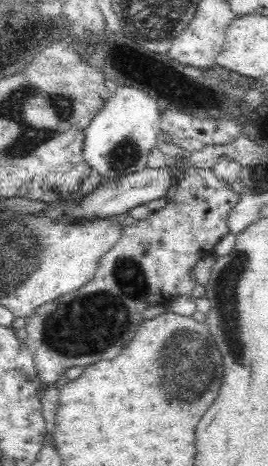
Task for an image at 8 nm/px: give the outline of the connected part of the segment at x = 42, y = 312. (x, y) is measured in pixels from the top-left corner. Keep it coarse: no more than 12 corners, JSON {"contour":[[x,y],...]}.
{"contour":[[187,169],[95,276],[34,308],[42,386],[111,360],[190,295],[240,194]]}

